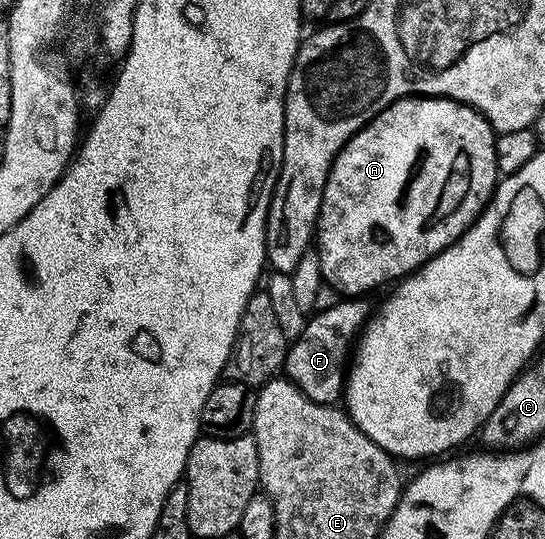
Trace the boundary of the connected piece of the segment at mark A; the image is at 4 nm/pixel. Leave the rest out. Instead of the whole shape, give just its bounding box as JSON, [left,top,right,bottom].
[315,95,499,295]

